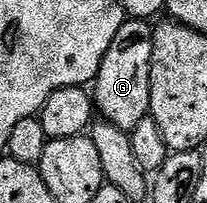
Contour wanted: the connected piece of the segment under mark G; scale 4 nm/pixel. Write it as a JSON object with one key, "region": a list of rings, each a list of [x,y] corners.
{"region":[[[127,20],[115,32],[107,56],[91,86],[95,110],[104,121],[130,131],[139,124],[139,120],[150,117],[149,113],[149,73],[153,55],[154,27],[145,20]]]}

